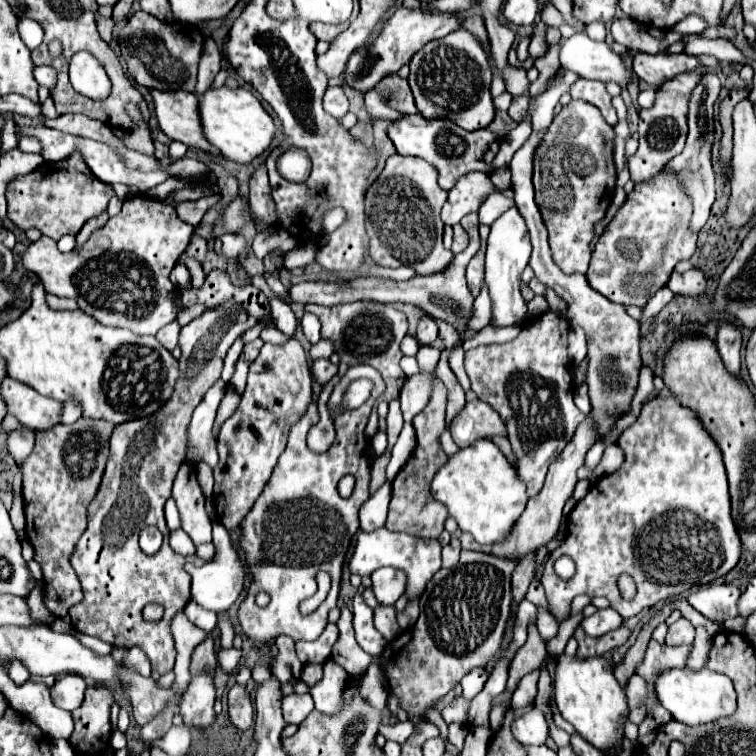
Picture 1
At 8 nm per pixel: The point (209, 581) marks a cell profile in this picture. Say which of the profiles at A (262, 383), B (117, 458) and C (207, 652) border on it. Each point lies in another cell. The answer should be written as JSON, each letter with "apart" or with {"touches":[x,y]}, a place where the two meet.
{"A":{"touches":[222,524]},"B":{"touches":[191,575]},"C":"apart"}

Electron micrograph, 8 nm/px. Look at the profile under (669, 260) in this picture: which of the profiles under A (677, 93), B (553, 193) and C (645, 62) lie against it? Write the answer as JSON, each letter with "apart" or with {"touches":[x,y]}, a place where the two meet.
{"A":{"touches":[652,178]},"B":{"touches":[589,263]},"C":"apart"}

